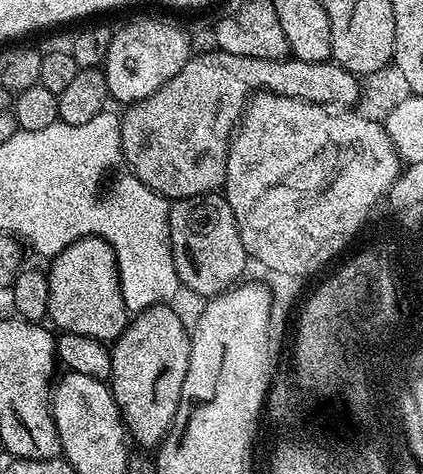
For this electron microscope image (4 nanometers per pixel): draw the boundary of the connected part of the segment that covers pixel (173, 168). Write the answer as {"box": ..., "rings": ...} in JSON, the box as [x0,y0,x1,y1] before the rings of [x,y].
{"box":[120,50,363,201],"rings":[[[216,50],[203,55],[191,54],[190,59],[156,93],[144,97],[139,103],[131,103],[121,112],[122,128],[120,141],[126,158],[125,166],[148,189],[167,201],[187,199],[197,195],[217,192],[226,182],[226,166],[230,153],[230,142],[239,126],[247,103],[255,93],[287,95],[302,99],[306,103],[333,103],[335,105],[354,105],[363,94],[363,84],[359,76],[345,71],[339,63],[327,61],[300,61],[293,57],[284,59],[253,59],[240,57],[227,51]]]}

